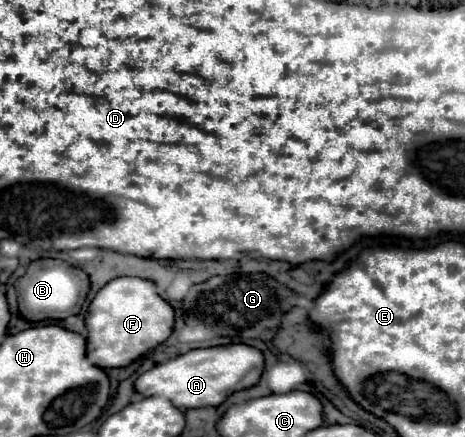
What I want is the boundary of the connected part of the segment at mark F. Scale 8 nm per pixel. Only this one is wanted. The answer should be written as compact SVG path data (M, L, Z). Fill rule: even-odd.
M119 277L109 281L93 299L89 305L87 317L87 359L93 365L99 365L103 369L113 369L113 367L127 367L135 359L151 353L157 345L165 343L169 335L173 333L175 327L175 309L165 301L165 297L157 291L157 285L147 279L137 279L137 277Z

